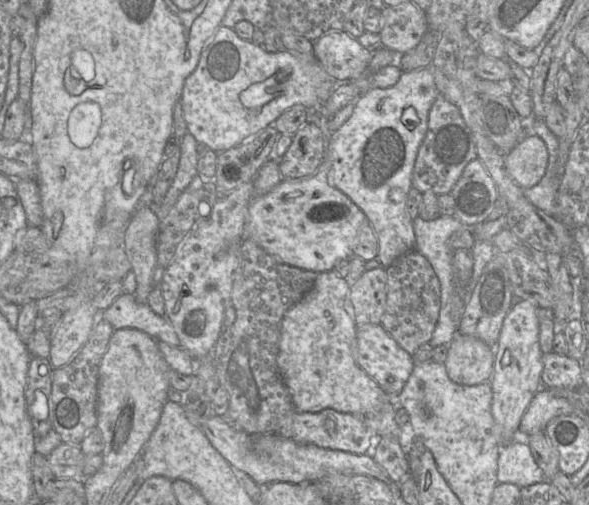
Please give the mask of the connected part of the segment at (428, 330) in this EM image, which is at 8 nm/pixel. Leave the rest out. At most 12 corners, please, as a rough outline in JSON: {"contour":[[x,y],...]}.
{"contour":[[416,249],[385,268],[380,324],[412,354],[429,342],[440,283]]}

